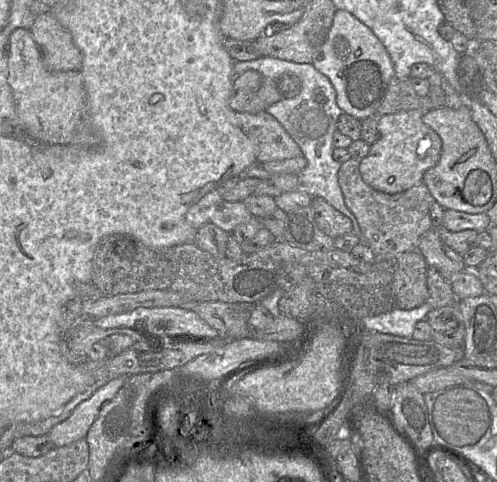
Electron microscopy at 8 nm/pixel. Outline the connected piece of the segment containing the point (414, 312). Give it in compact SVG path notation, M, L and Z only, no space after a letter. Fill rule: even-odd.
M423 303L411 310L403 310L396 307L389 312L377 316L364 317L361 322L351 322L351 324L354 327L370 331L412 338L415 324L424 320L432 309L434 308L429 303Z

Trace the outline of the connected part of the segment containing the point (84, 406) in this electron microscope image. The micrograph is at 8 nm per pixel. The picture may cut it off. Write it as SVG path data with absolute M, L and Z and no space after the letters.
M120 375L107 382L96 390L90 398L78 404L67 419L55 425L47 434L53 446L62 447L85 438L102 407L114 398L129 376L131 375Z

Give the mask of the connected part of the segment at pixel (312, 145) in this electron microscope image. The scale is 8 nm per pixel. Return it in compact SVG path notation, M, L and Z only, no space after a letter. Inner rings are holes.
M261 56L249 61L234 61L234 78L248 70L258 71L263 82L260 98L269 105L266 112L275 117L294 141L299 145L307 164L298 174L299 188L311 197L322 197L335 209L347 216L353 226L353 233L359 239L363 237L360 226L353 213L345 205L343 193L338 183L338 171L342 163L333 159L333 135L337 129L339 116L344 113L337 105L336 91L327 76L319 72L312 64L296 63L269 56ZM285 73L294 73L302 81L300 94L292 99L282 99L276 79Z

